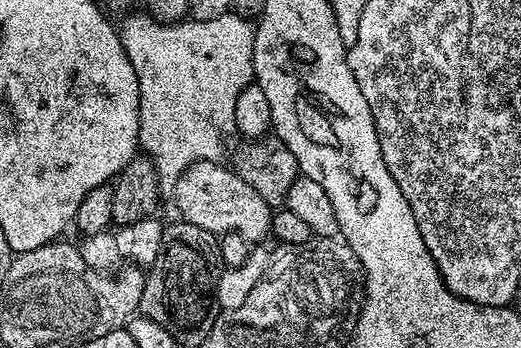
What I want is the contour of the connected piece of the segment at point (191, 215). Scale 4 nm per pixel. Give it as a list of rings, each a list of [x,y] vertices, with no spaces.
[[[194,162],[188,166],[186,172],[173,184],[175,190],[175,206],[179,209],[178,217],[189,224],[197,224],[197,228],[205,228],[213,232],[216,236],[222,236],[227,233],[239,233],[245,241],[250,244],[259,244],[271,233],[271,215],[272,207],[268,206],[241,176],[237,176],[230,165],[220,164],[219,162]]]

